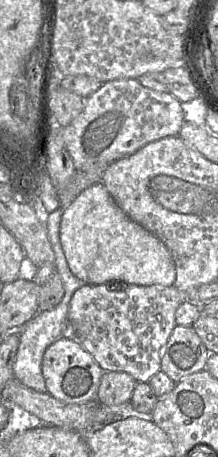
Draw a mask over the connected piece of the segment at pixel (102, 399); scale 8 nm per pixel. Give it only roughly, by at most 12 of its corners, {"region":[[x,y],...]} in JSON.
{"region":[[104,371],[96,400],[128,405],[137,381],[128,373]]}

